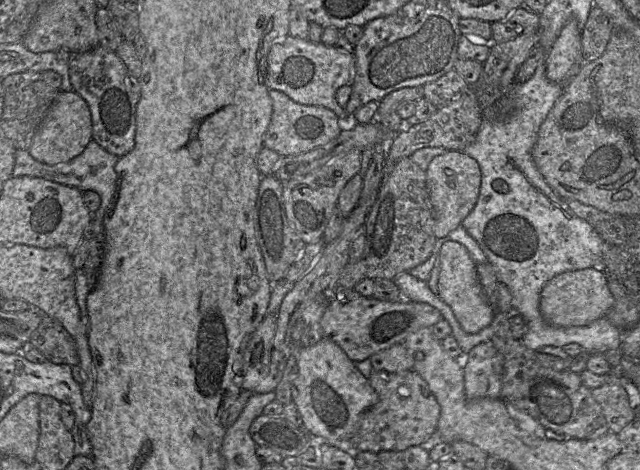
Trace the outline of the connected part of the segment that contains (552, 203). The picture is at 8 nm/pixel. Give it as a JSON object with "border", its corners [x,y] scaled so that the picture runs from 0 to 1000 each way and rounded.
{"border":[[[844,134],[827,170],[819,177],[803,177],[797,187],[802,234],[794,249],[786,255],[755,253],[742,298],[723,319],[747,345],[753,377],[747,426],[720,479],[750,521],[763,557],[772,568],[780,600],[791,604],[797,615],[802,662],[816,670],[823,689],[823,704],[814,719],[823,740],[841,747],[848,736],[880,738],[889,730],[902,730],[914,749],[895,762],[889,787],[906,796],[917,787],[919,751],[942,751],[956,785],[972,796],[973,753],[969,747],[973,726],[972,702],[945,674],[913,694],[863,694],[850,683],[842,655],[845,619],[855,598],[884,577],[941,566],[942,530],[947,519],[928,483],[905,462],[891,443],[886,426],[873,417],[852,385],[833,338],[831,321],[842,272],[880,189],[881,179],[855,166],[852,134]]]}

